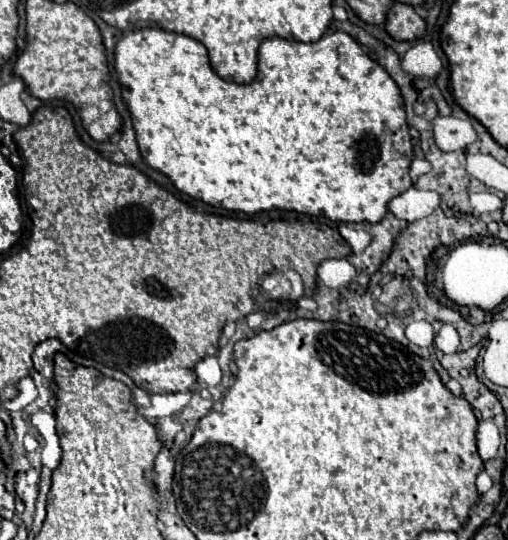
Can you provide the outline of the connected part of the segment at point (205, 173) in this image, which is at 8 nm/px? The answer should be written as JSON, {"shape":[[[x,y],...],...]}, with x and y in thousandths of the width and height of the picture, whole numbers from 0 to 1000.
{"shape":[[[289,50],[289,54],[254,57],[226,80],[226,131],[230,131],[230,154],[238,157],[238,180],[258,213],[258,228],[270,250],[281,298],[297,313],[333,328],[337,339],[356,357],[380,369],[396,369],[400,376],[411,376],[419,383],[439,383],[451,391],[478,391],[478,394],[561,387],[561,391],[585,391],[604,398],[640,398],[652,409],[746,413],[758,398],[758,383],[766,369],[789,361],[813,343],[805,328],[813,269],[809,269],[805,235],[797,224],[797,194],[793,194],[785,161],[774,154],[762,131],[750,120],[742,120],[734,109],[726,109],[719,94],[707,87],[707,80],[675,57],[640,61],[628,76],[616,76],[616,80],[589,80],[589,76],[569,76],[557,69],[522,72],[510,83],[502,146],[486,157],[467,157],[467,154],[443,154],[439,146],[423,139],[407,106],[407,91],[392,76],[341,57],[329,61],[309,50]]]}

